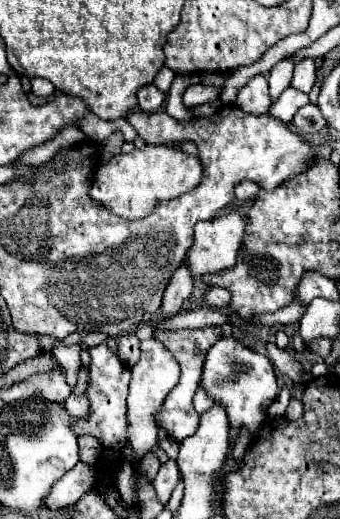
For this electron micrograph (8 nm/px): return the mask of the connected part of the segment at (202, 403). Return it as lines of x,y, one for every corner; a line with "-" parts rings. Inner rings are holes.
198,387
196,395
194,395
194,409
196,409
198,415
202,415
202,411
204,411
204,413
208,411
208,407
212,407
212,401
208,401
208,395
202,393
202,389

